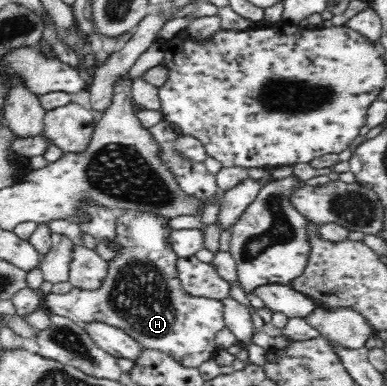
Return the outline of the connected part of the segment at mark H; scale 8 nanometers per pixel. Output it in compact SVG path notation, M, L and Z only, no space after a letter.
M118 209L117 218L115 221L115 233L113 234L112 251L114 251L114 257L107 261L106 275L102 280L100 287L96 289L82 289L80 287L72 286L72 289L68 293L54 294L52 292L42 294L41 306L50 313L51 316L57 315L68 318L69 320L75 321L81 325L104 323L110 325L116 329L124 331L128 336L133 337L143 348L156 349L158 352L166 353L171 358L174 358L180 365L190 368L198 368L204 361L210 361L215 357L217 353L217 345L215 344L215 334L220 332L225 327L225 321L223 318L223 301L215 300L212 298L194 296L188 290L184 289L180 279L178 279L178 254L174 252L170 241L170 233L174 231L170 227L170 218L164 216L164 214L156 212L148 212L148 210L133 210L133 209Z

